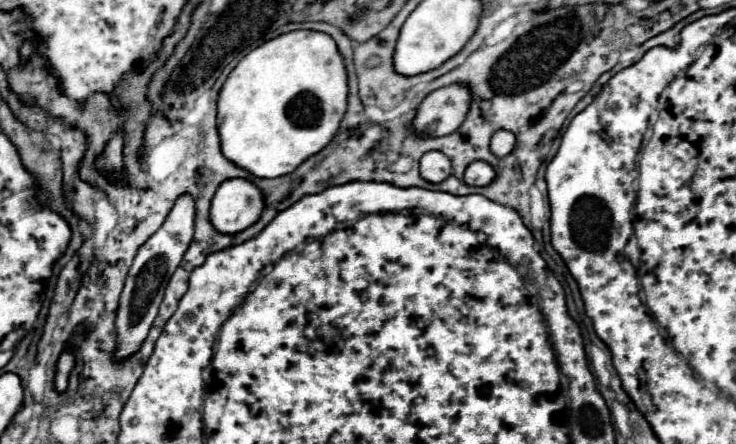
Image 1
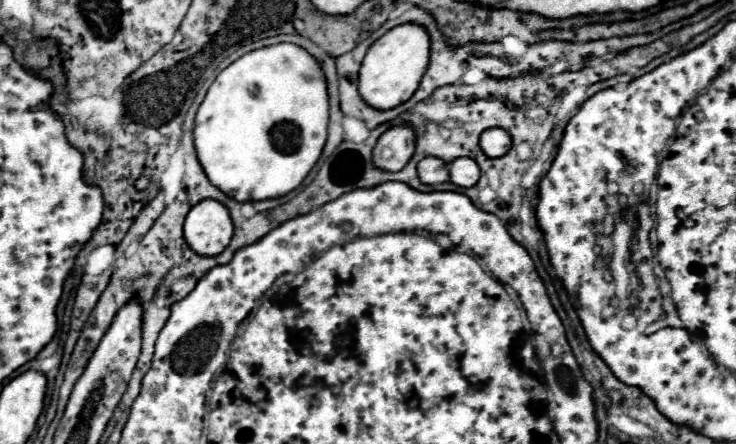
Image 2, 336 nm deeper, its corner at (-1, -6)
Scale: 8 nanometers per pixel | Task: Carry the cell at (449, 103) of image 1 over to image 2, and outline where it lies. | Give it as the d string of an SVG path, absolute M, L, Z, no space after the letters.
M400 124L386 130L374 148L376 168L398 172L408 164L416 150L416 132L410 124Z

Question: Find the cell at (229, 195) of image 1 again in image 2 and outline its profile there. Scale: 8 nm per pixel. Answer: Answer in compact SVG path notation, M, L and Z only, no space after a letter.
M214 198L198 202L186 216L184 238L202 256L220 254L234 234L234 222L226 204Z

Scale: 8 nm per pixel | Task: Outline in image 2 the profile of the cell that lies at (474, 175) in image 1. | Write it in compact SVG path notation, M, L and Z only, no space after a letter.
M472 158L454 160L450 166L450 180L462 188L472 188L480 178L480 168Z

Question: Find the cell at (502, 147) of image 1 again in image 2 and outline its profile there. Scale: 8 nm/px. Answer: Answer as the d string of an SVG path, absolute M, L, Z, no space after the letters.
M490 128L480 136L480 148L490 158L504 156L510 150L510 146L512 146L512 138L502 128Z

